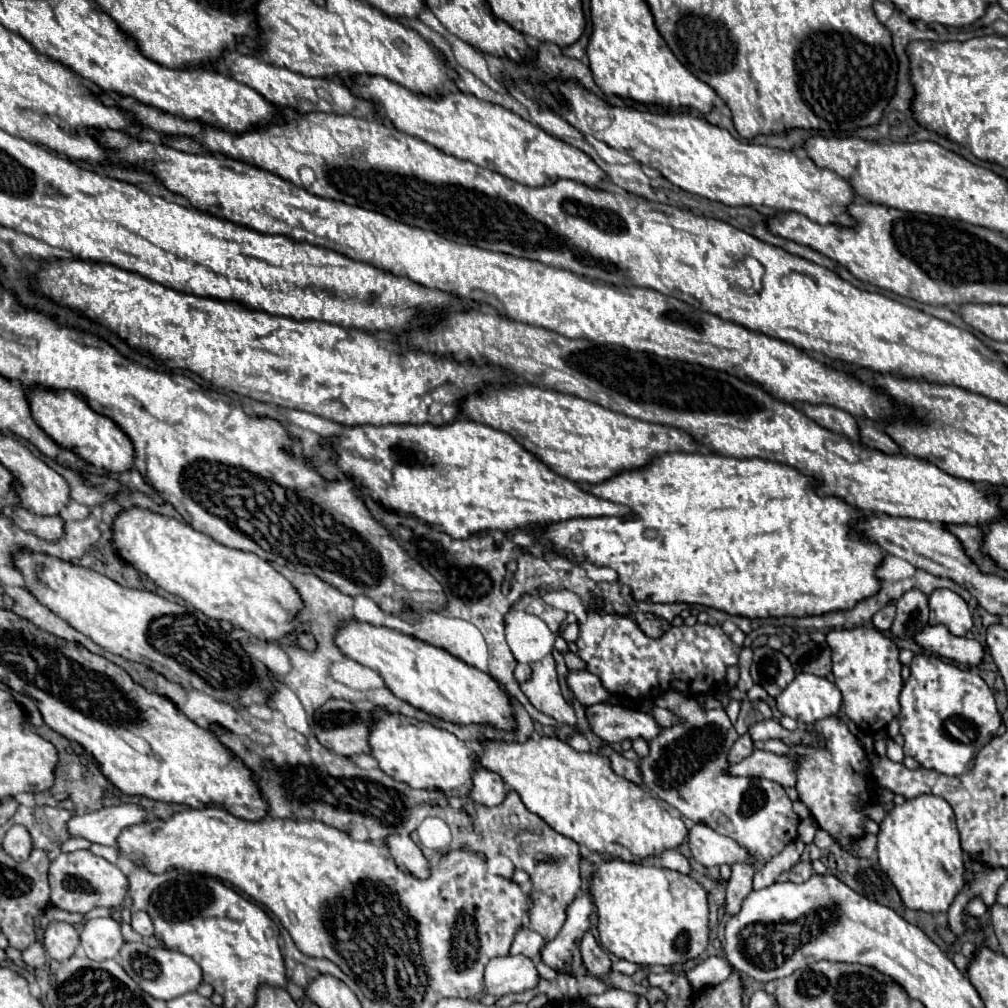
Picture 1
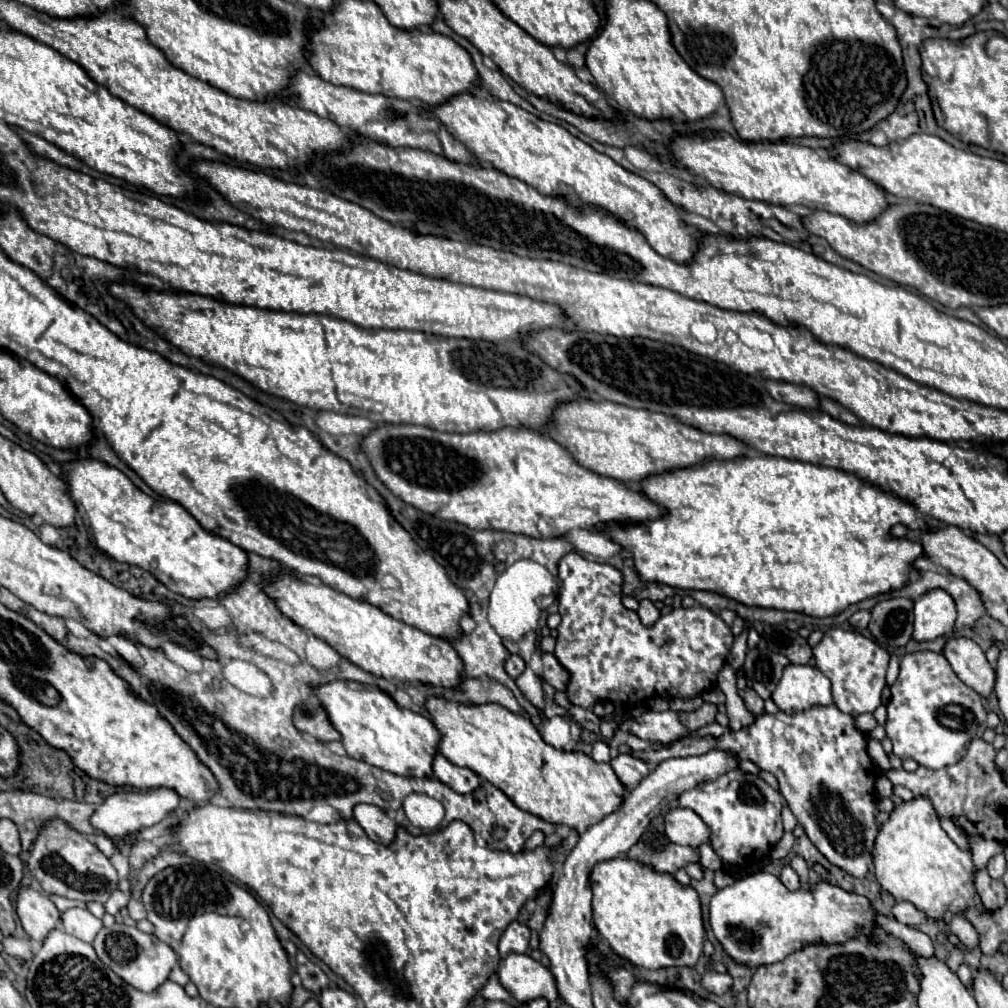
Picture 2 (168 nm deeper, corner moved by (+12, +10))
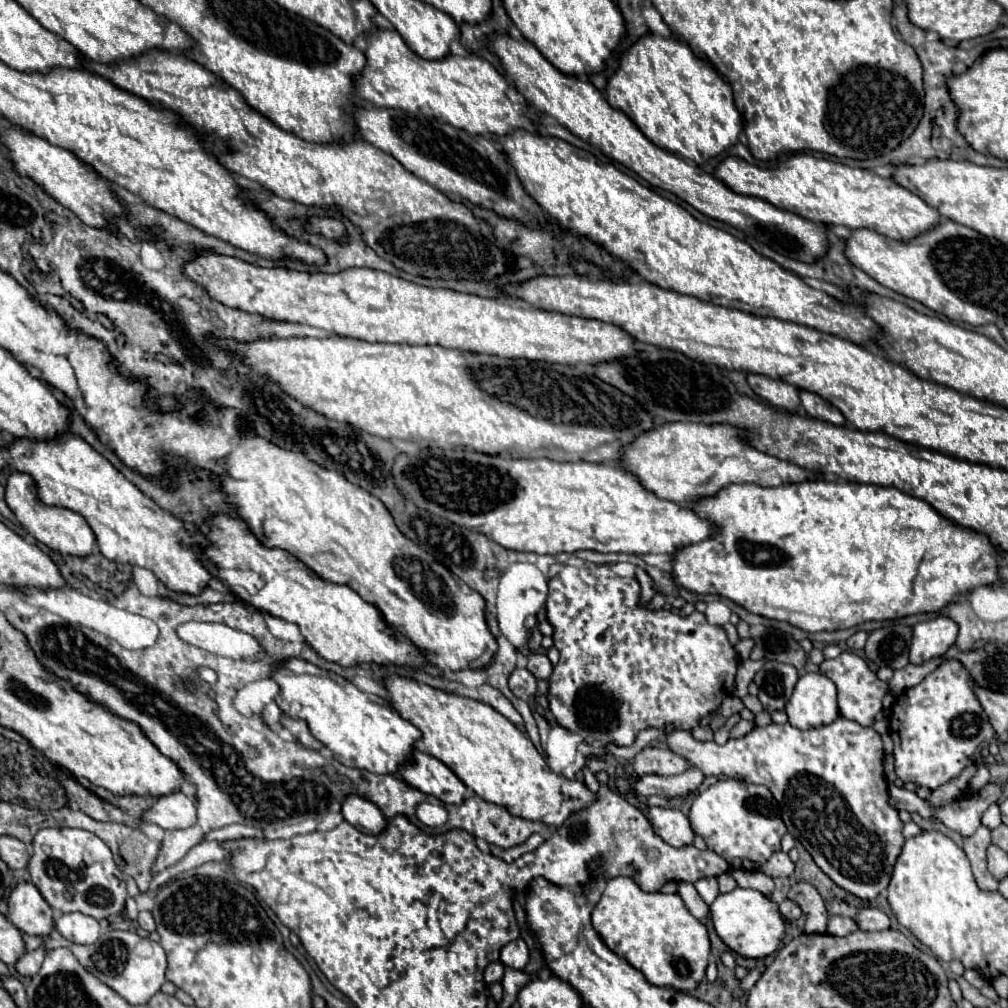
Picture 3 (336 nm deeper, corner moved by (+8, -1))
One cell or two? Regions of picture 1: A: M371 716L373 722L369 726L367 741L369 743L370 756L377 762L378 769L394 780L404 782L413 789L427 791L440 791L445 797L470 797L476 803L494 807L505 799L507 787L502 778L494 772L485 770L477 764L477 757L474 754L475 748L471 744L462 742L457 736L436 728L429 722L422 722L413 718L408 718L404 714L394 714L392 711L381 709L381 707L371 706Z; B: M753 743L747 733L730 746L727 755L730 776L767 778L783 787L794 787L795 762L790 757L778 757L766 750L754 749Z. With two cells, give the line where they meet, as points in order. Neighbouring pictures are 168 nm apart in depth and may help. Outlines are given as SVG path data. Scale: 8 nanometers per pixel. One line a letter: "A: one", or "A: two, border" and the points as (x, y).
A: two, border (480, 767), (472, 774), (472, 786), (469, 790), (469, 796)
B: two, border (754, 749), (738, 761), (729, 763)

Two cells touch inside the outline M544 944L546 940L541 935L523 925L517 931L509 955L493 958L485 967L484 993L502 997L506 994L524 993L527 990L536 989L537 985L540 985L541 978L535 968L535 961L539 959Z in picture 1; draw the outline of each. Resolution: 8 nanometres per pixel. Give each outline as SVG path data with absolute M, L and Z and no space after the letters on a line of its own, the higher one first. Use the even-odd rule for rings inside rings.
M523 925L523 927L517 931L510 948L510 953L511 955L523 955L536 961L540 957L544 944L546 944L546 940L544 940L541 935L533 932L533 930L529 929L526 925Z
M523 955L493 958L484 971L484 993L494 996L524 993L540 985L535 960Z

